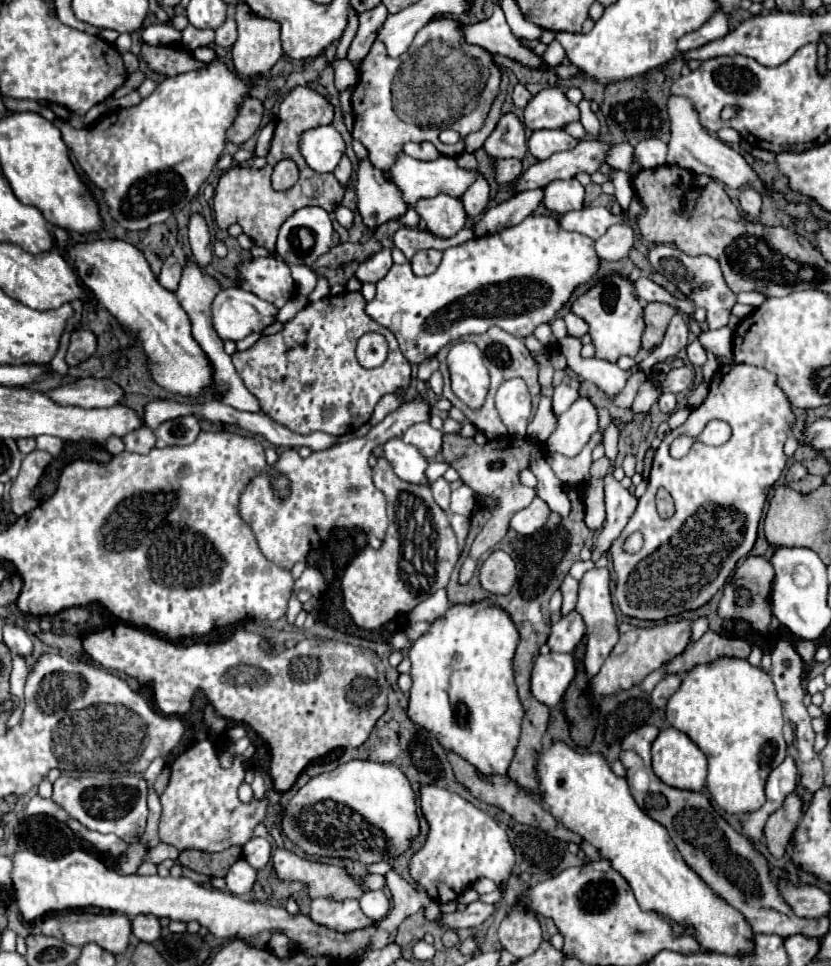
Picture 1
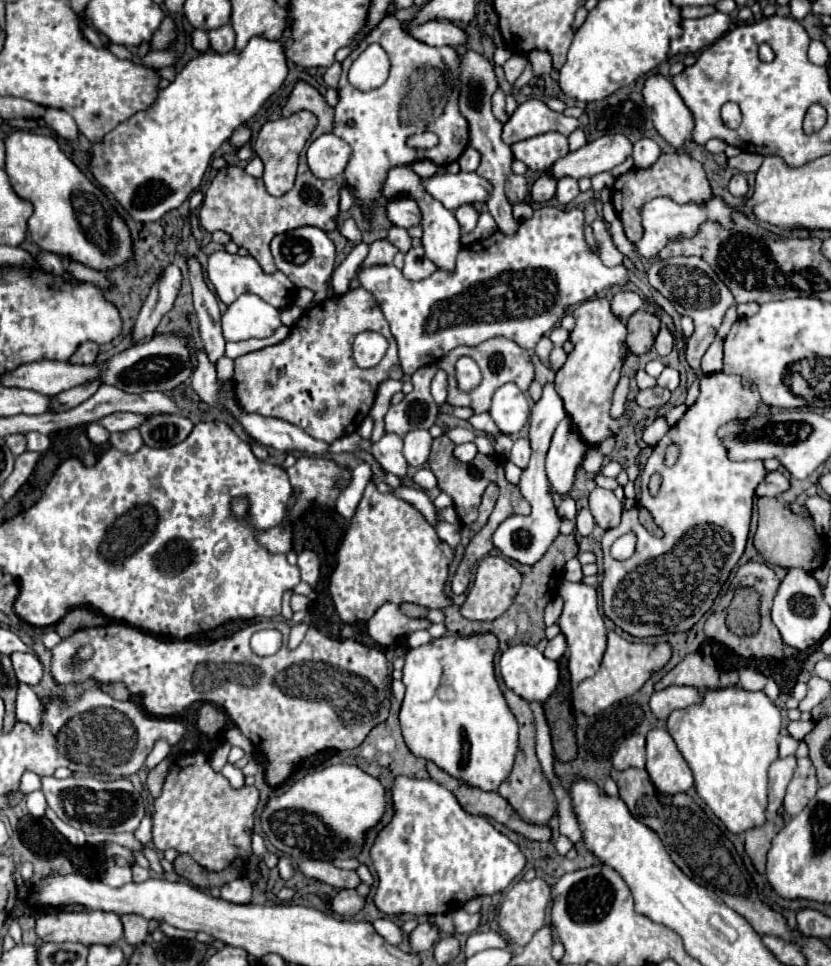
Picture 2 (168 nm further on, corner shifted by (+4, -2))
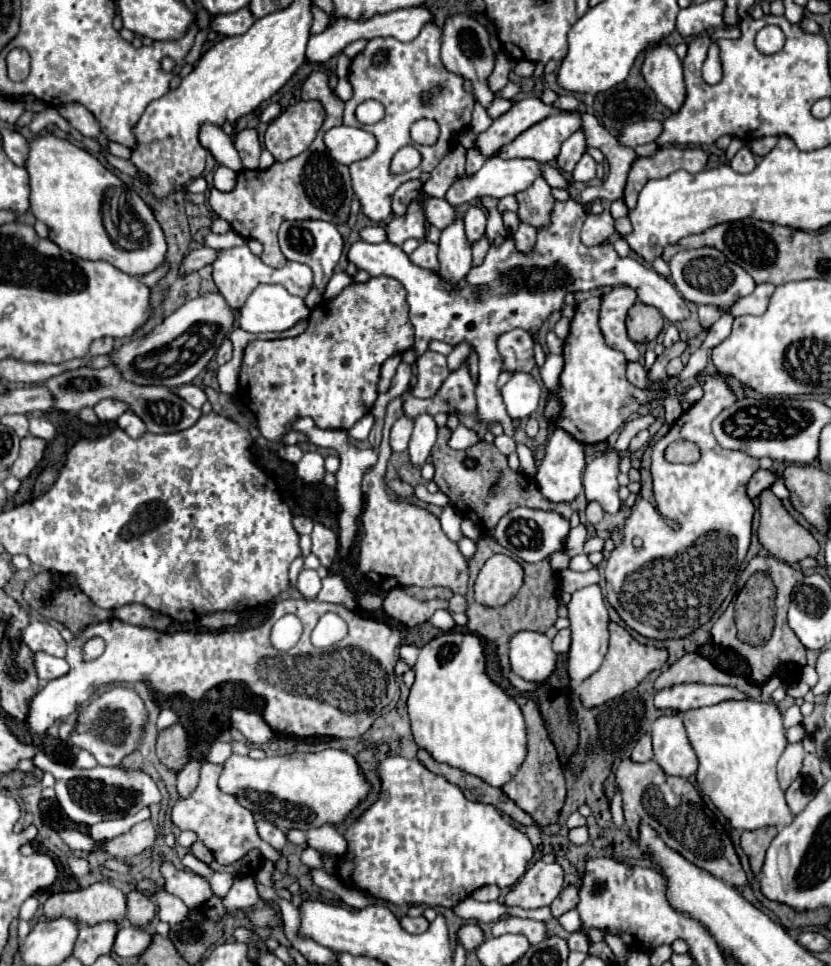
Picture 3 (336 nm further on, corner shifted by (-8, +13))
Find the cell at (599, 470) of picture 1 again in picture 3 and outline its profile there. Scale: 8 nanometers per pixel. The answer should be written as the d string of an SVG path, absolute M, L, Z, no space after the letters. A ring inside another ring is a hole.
M614 286L602 296L600 310L600 328L606 336L606 342L616 350L622 350L628 362L638 362L640 358L636 344L630 340L626 332L626 316L628 310L636 304L636 300L638 300L636 290L628 286Z

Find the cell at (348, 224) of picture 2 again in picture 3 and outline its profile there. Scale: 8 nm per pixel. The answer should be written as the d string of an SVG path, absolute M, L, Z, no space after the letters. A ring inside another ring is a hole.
M374 224L374 226L362 228L362 230L360 230L360 236L362 236L362 240L366 240L366 242L384 242L384 240L386 240L386 230L384 230L384 226Z

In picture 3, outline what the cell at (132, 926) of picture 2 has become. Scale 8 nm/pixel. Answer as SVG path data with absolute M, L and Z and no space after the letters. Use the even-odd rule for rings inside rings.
M130 892L126 896L126 900L128 900L128 916L126 918L134 926L144 928L154 918L154 914L156 914L154 902L146 894L142 894L142 892Z

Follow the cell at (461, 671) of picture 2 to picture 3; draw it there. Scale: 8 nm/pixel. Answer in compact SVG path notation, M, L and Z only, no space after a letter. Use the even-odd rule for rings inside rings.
M442 632L420 648L420 656L412 670L416 680L408 696L408 716L416 744L426 748L434 760L446 762L468 774L480 776L488 784L502 788L514 776L514 772L518 772L522 760L526 758L526 722L516 700L488 676L482 640L472 632Z

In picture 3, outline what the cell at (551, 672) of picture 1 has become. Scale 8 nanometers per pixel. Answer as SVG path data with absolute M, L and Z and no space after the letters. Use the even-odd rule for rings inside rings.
M522 630L510 640L512 672L524 680L542 684L556 670L558 656L552 650L552 640L542 632Z

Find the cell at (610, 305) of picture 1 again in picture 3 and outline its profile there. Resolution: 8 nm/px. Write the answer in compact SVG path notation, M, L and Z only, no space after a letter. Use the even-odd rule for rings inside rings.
M590 296L576 306L572 330L564 344L564 370L560 374L560 396L564 410L560 412L556 426L568 430L584 444L596 444L616 432L640 406L666 398L666 392L648 392L634 388L626 380L626 356L606 344L600 330L600 306L602 296Z

